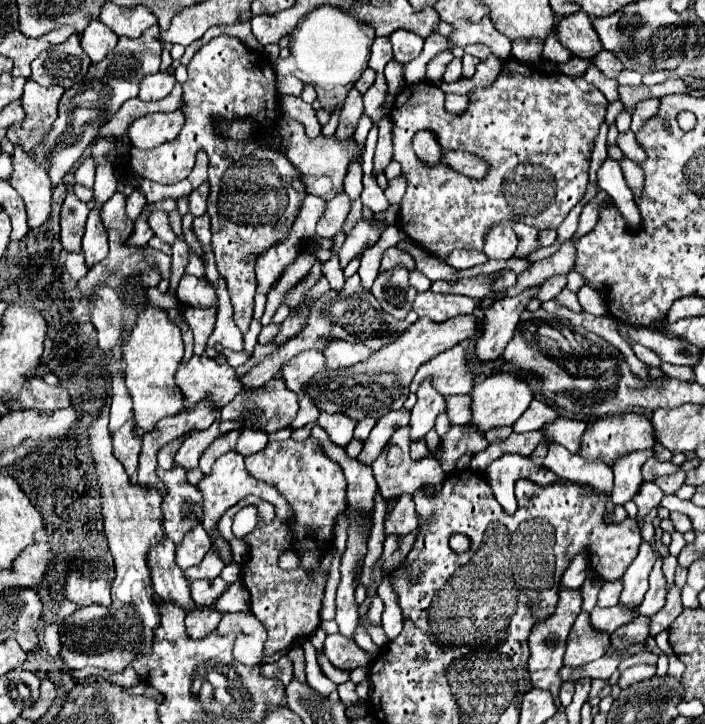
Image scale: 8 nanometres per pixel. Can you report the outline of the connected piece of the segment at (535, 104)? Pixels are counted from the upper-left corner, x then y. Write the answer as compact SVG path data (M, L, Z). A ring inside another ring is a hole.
M513 57L505 61L503 71L499 73L499 79L495 81L495 85L491 85L491 89L475 89L475 91L469 93L469 107L467 107L467 111L465 111L463 115L449 115L449 113L443 109L443 91L441 91L437 85L431 85L431 83L427 83L427 81L417 83L417 85L405 85L405 87L401 89L401 93L395 97L395 103L397 103L397 105L393 105L393 109L391 109L391 121L393 121L393 149L395 149L395 157L393 157L393 159L401 163L401 167L403 167L403 177L407 179L407 193L405 193L405 197L403 197L403 201L401 201L401 211L399 211L399 223L397 223L397 225L399 225L399 229L401 229L415 245L425 247L431 255L435 255L435 257L441 259L441 261L445 261L445 259L449 257L449 253L455 251L455 249L467 249L467 251L473 249L473 251L481 251L481 249L483 249L483 239L485 239L487 231L489 231L495 223L503 223L503 221L509 221L509 219L527 223L527 225L531 225L531 227L535 227L535 229L557 229L557 227L561 225L561 221L565 219L565 215L567 215L567 213L583 199L583 195L585 195L587 171L589 171L589 161L591 161L591 153L593 153L593 143L595 143L595 137L597 137L597 133L599 133L601 123L605 121L605 109L607 109L607 99L605 99L605 95L603 95L597 87L589 85L585 79L569 79L569 77L565 77L565 75L551 77L551 75L541 73L537 67L523 65L521 61L517 61L517 59L513 59ZM419 129L429 129L429 131L433 131L435 137L437 137L437 141L439 141L439 145L441 145L441 149L443 149L443 153L445 153L445 151L463 149L463 151L467 151L467 153L479 155L483 160L488 161L490 165L489 173L487 173L483 179L477 181L477 179L469 179L469 177L457 173L455 169L451 169L449 165L445 165L445 163L441 163L441 161L439 161L437 165L427 165L427 163L423 163L423 161L415 155L415 151L413 151L413 147L411 147L411 139L413 139L413 135L415 135Z

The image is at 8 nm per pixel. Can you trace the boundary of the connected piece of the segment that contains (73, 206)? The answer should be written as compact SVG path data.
M67 193L61 207L61 245L65 251L81 253L81 237L85 231L87 215L89 207L73 193Z

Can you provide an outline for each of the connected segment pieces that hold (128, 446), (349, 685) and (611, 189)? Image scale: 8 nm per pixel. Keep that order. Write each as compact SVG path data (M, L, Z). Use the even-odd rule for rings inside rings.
M131 421L113 433L113 451L127 473L137 471L137 457L141 451L141 439L135 435Z
M347 681L347 683L341 683L341 685L337 685L337 693L339 693L339 697L343 699L343 703L359 703L361 699L357 697L357 693L355 693L355 683L353 681Z
M607 159L597 173L597 181L599 181L599 187L611 195L613 203L617 205L617 209L623 215L623 219L627 221L627 225L631 225L635 229L641 223L639 207L635 207L633 193L629 191L627 183L625 183L619 163L613 159Z

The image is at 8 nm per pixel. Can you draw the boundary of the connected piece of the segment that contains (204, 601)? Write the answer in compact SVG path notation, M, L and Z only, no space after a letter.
M217 577L217 579L213 579L211 581L199 580L191 582L191 597L195 599L195 603L197 603L197 605L201 605L201 607L213 607L213 605L217 603L219 595L223 595L223 591L225 591L227 587L219 587L217 583L214 583L215 581L223 581L223 579L219 579L219 577Z

